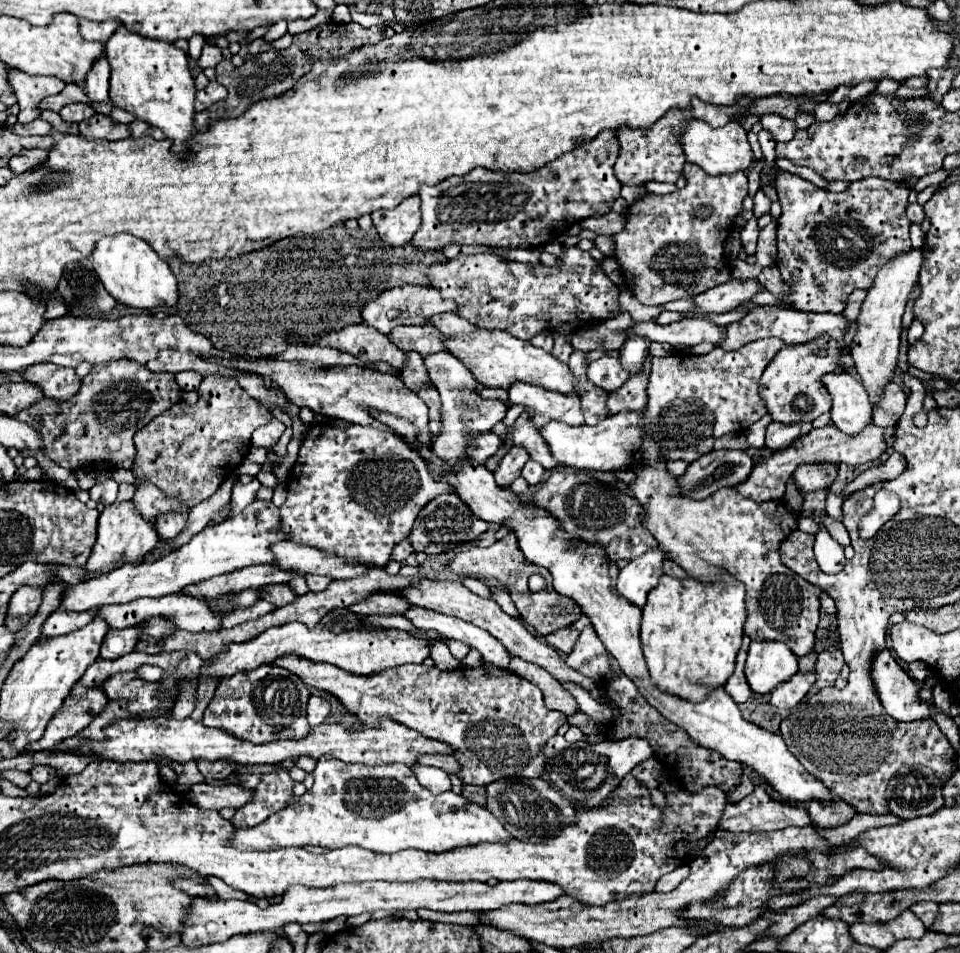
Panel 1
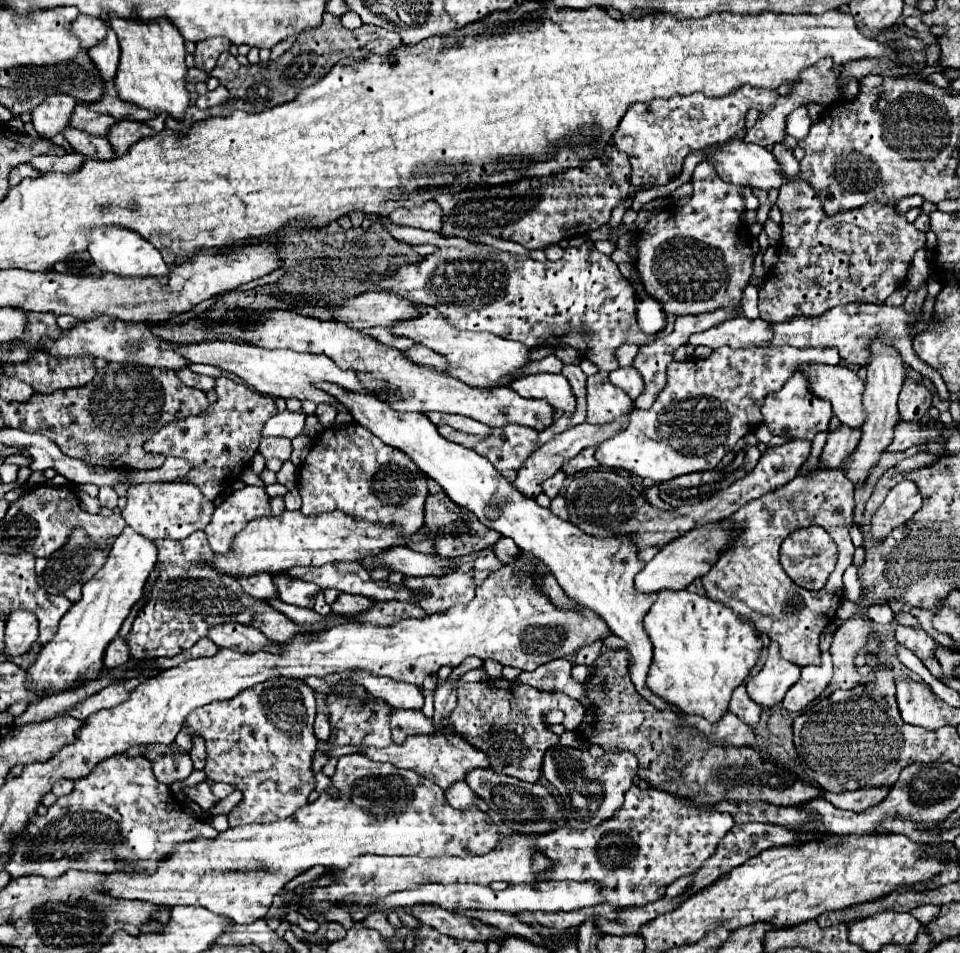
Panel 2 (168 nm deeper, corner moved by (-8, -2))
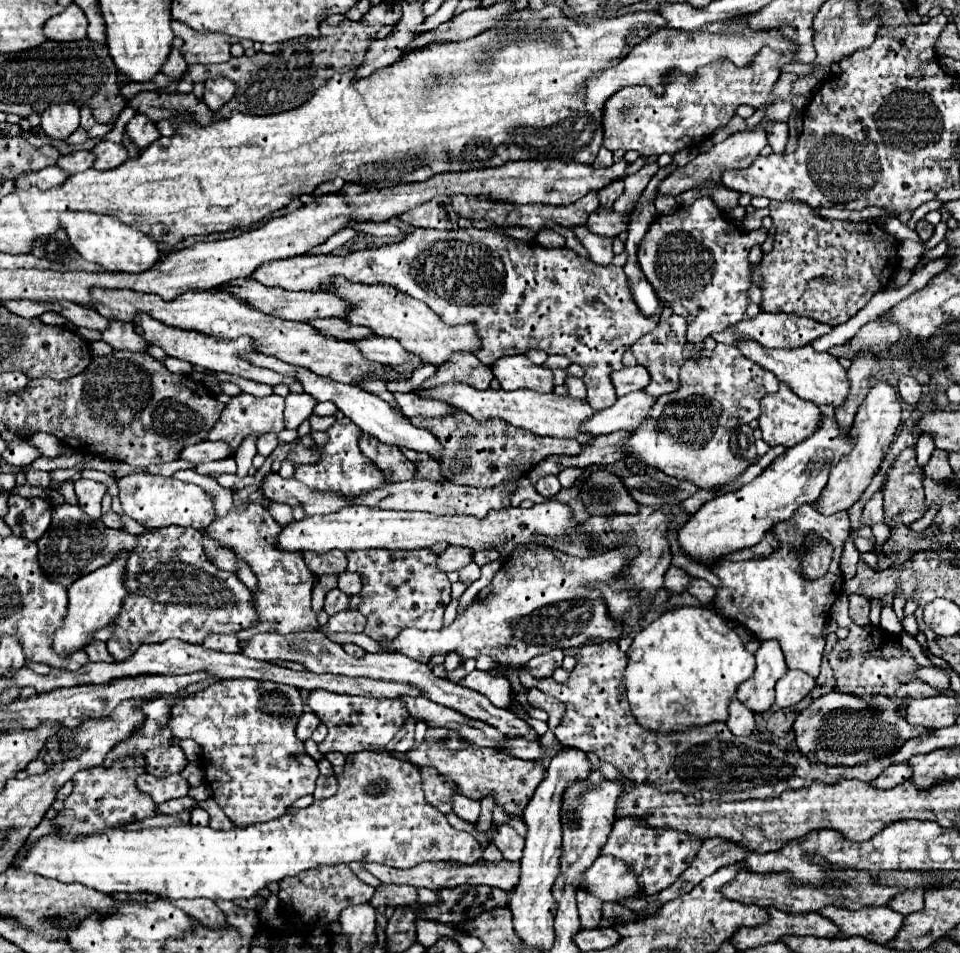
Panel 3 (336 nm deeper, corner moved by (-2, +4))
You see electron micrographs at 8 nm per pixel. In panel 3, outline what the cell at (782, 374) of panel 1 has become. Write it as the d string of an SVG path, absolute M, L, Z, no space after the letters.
M781 382L779 386L779 392L775 394L767 394L763 396L761 400L761 416L759 416L759 426L761 426L761 432L763 432L763 440L769 444L769 446L785 446L785 448L791 448L803 440L807 440L809 436L813 436L813 432L817 430L819 426L819 418L821 418L821 412L819 408L809 402L809 400L801 400L787 384Z

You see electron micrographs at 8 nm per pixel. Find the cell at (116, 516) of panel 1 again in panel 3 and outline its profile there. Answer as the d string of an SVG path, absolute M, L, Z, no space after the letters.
M121 554L117 560L113 560L111 564L81 576L75 584L69 586L69 612L65 616L63 628L57 630L55 634L55 644L53 650L57 654L73 654L77 650L81 650L85 646L87 640L91 640L93 632L97 632L99 628L105 628L121 610L121 602L127 594L125 590L125 562L127 562L129 554Z

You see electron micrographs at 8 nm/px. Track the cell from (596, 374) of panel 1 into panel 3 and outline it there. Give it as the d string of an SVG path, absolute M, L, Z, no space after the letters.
M633 366L633 368L623 368L619 372L613 372L611 374L613 378L613 386L615 386L615 392L617 396L625 396L629 392L635 392L635 390L643 390L651 376L649 372L643 368L643 366Z

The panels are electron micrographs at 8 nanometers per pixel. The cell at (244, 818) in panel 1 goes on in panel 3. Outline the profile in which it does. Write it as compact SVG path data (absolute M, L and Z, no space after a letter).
M221 680L173 706L169 726L177 738L191 738L203 748L203 766L213 800L235 826L269 822L281 818L297 798L313 794L319 776L317 762L297 742L295 726L303 714L303 700L295 686L257 680Z

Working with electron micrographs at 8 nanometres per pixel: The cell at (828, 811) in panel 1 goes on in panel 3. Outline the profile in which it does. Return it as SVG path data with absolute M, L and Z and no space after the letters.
M901 762L901 764L893 764L889 766L877 780L869 782L875 788L893 788L905 780L909 780L913 774L913 768L909 768L909 762Z

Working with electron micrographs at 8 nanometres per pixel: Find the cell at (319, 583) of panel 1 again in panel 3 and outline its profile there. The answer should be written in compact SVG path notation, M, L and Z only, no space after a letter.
M321 576L313 588L313 610L319 612L323 608L323 598L329 590L337 588L337 576Z

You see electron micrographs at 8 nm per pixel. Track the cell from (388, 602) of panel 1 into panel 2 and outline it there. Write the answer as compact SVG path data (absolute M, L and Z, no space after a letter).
M339 594L339 598L331 604L331 612L343 614L343 616L357 616L361 612L367 612L367 608L373 608L375 600L365 596L353 596L353 594Z

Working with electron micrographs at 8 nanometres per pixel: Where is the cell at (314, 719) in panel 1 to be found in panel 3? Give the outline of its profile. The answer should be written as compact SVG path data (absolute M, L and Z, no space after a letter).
M313 712L301 714L301 718L299 718L299 722L297 722L297 738L299 738L301 742L305 742L307 738L311 738L311 734L313 734L313 730L315 730L317 726L319 726L317 714L313 714Z

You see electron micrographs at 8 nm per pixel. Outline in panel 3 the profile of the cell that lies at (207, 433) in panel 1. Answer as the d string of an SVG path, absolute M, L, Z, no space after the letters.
M241 394L231 398L231 402L225 406L219 422L215 428L209 432L209 440L223 440L231 446L231 450L237 450L239 444L251 436L251 434L265 434L265 432L281 432L285 428L283 424L283 398L281 396L265 396L265 398L255 398L251 394Z

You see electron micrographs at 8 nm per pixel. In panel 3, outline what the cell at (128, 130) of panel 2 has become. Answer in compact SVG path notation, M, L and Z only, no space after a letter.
M135 114L129 124L127 124L127 134L131 136L131 140L141 148L145 150L145 146L153 144L161 134L155 126L155 122L151 122L149 118L145 118L145 114Z

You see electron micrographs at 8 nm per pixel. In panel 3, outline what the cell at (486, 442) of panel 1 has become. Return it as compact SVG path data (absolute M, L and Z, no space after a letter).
M395 394L395 400L401 408L401 412L407 418L423 416L423 418L435 418L435 416L447 416L453 412L453 406L429 398L417 398L417 394Z

